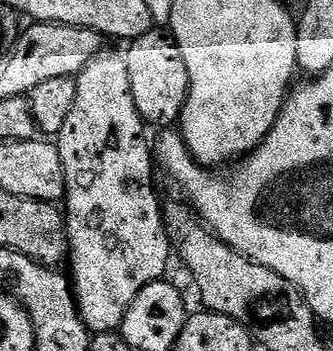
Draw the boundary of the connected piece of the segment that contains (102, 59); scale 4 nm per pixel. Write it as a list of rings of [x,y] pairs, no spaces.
[[[103,50],[76,76],[78,89],[75,98],[75,106],[71,106],[71,114],[67,114],[67,122],[63,122],[63,130],[55,137],[57,153],[63,162],[65,171],[65,199],[63,201],[63,211],[65,213],[65,228],[69,232],[69,259],[67,261],[68,271],[71,273],[71,283],[73,285],[73,294],[77,298],[77,309],[87,325],[90,333],[115,332],[120,329],[123,318],[135,302],[135,294],[143,290],[151,282],[162,279],[166,275],[165,267],[169,264],[169,258],[173,256],[173,246],[169,235],[165,233],[165,218],[163,215],[162,201],[157,201],[157,192],[153,189],[153,168],[155,169],[155,156],[151,151],[151,144],[145,141],[145,131],[147,125],[141,119],[139,110],[135,110],[135,98],[131,98],[131,78],[127,78],[127,62],[124,55],[119,51],[109,52]]]

